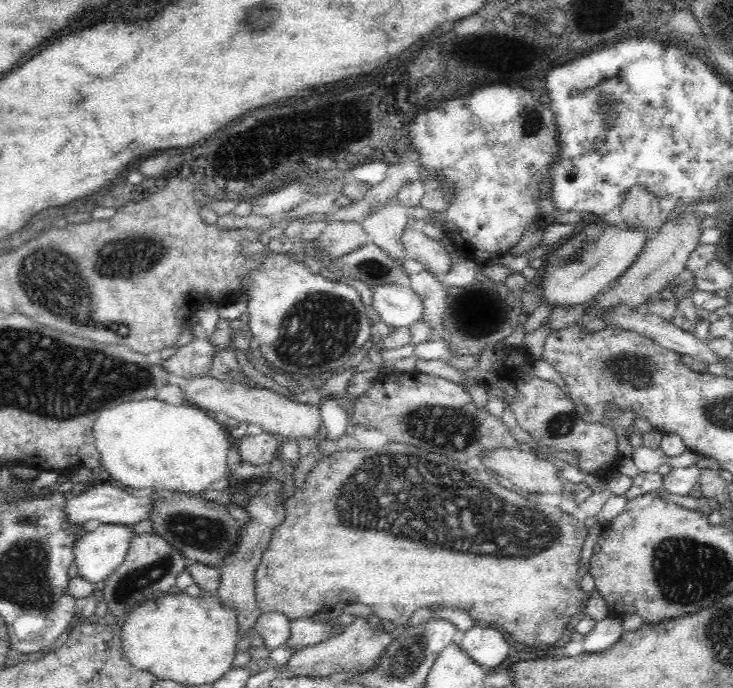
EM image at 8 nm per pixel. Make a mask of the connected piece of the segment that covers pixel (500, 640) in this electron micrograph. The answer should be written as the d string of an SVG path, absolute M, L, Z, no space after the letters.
M475 624L459 635L459 645L472 661L484 670L492 671L503 665L509 657L510 644L496 626L481 627Z

